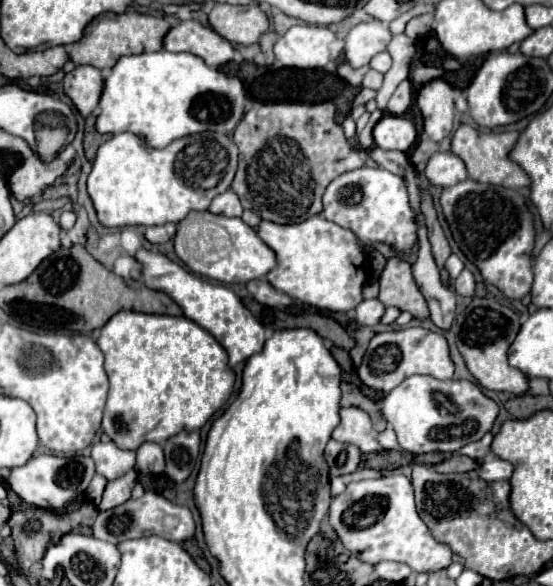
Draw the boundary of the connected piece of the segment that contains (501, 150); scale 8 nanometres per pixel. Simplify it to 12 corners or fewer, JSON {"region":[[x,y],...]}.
{"region":[[460,125],[452,153],[468,177],[510,189],[530,179],[508,151],[518,131],[482,133]]}

